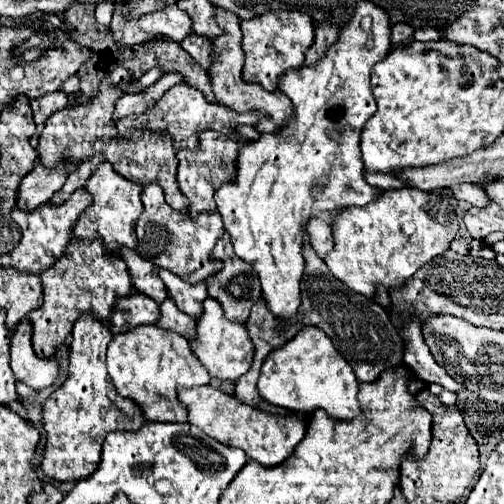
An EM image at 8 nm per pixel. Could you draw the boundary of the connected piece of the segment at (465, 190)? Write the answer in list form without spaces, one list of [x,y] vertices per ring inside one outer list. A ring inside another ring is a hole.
[[[461,183],[461,185],[453,185],[451,187],[453,195],[457,199],[463,199],[475,207],[485,207],[487,205],[487,193],[483,189],[479,189],[477,185],[471,185],[471,183]]]

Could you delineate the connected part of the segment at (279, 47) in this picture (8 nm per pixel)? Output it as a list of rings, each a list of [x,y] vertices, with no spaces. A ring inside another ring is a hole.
[[[267,11],[253,19],[241,21],[243,31],[243,51],[245,51],[245,67],[243,81],[259,83],[267,91],[275,89],[275,77],[283,73],[283,69],[299,67],[305,61],[305,51],[313,41],[313,19],[301,11]]]

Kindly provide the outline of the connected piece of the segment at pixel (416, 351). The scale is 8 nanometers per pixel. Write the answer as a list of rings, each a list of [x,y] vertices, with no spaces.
[[[417,321],[407,323],[407,327],[403,331],[399,331],[399,335],[405,341],[405,357],[403,357],[403,361],[405,361],[405,365],[409,369],[415,371],[417,377],[421,377],[427,383],[437,383],[443,389],[453,391],[453,393],[461,391],[461,385],[457,385],[457,381],[449,373],[445,373],[441,369],[443,365],[437,365],[437,361],[431,357],[431,351],[427,349],[427,345],[423,341],[421,327],[419,327]]]

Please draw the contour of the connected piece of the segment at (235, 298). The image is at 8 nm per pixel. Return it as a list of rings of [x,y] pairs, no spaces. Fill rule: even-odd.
[[[221,237],[213,249],[213,255],[223,259],[223,269],[219,273],[215,273],[213,277],[207,279],[207,291],[209,295],[219,301],[219,305],[225,311],[225,317],[229,321],[237,321],[237,323],[245,323],[249,319],[249,311],[251,307],[261,299],[261,289],[259,289],[259,277],[255,277],[255,271],[233,253],[233,245],[229,241],[229,237]]]

